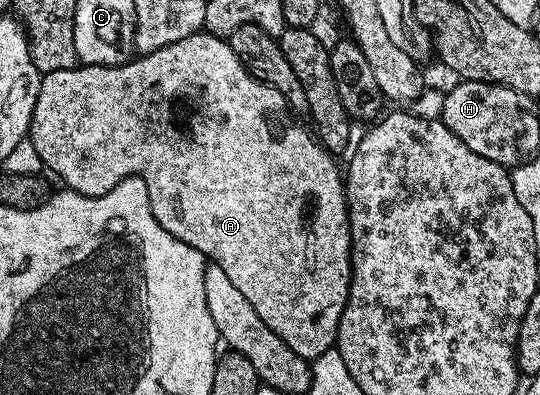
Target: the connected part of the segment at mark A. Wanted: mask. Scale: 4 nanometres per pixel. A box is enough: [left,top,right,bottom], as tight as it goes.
[29,32,351,360]

